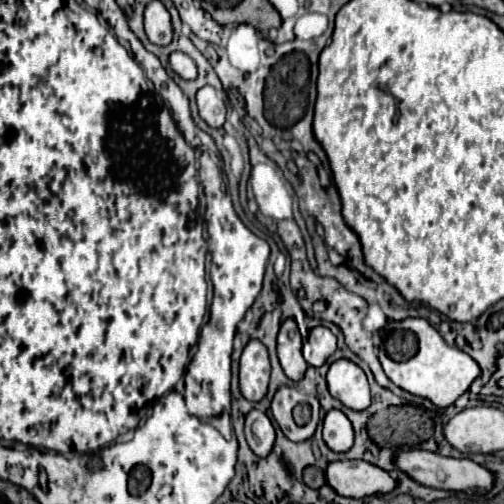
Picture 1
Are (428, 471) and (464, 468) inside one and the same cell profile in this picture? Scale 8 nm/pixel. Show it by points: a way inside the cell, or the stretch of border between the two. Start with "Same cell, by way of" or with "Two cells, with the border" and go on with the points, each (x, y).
Same cell, by way of (445, 466)

